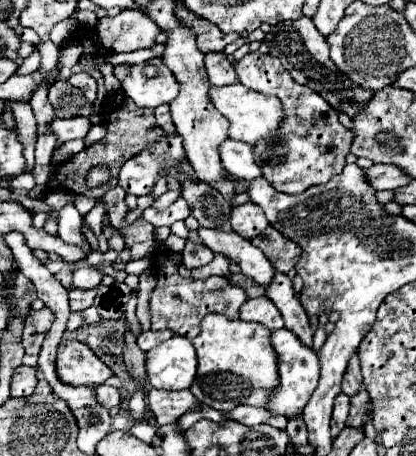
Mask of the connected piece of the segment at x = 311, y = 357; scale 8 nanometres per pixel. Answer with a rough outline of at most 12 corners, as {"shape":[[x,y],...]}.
{"shape":[[285,327],[271,333],[279,389],[267,409],[301,413],[319,357]]}

